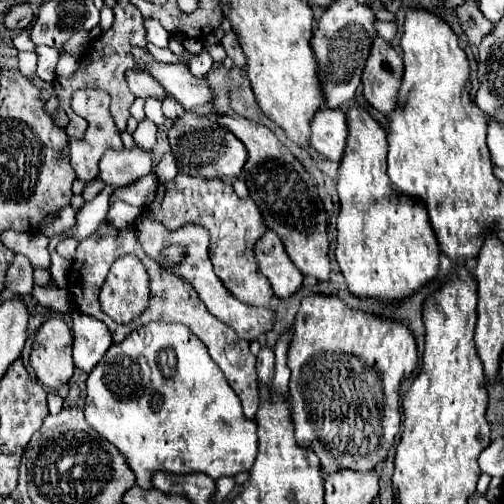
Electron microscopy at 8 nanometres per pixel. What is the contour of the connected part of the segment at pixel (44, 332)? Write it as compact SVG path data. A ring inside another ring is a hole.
M60 315L44 321L35 335L28 363L40 385L48 389L58 389L72 377L72 331Z

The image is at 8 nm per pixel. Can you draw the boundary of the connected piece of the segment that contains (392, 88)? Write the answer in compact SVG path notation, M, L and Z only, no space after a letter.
M380 35L374 37L370 57L362 71L364 99L384 115L394 109L398 83L402 81L402 57Z

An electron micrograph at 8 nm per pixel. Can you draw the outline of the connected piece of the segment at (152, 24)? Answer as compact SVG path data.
M148 19L146 21L146 39L158 47L168 47L168 33L162 29L162 25L156 19Z

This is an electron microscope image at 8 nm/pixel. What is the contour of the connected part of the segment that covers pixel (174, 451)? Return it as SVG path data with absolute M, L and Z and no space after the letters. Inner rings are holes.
M148 323L136 331L132 331L122 343L114 343L106 355L102 357L102 361L92 369L92 373L88 375L88 381L86 381L86 407L84 407L84 415L86 415L86 421L96 427L98 433L102 433L102 437L106 437L110 443L114 443L122 455L126 457L126 461L130 463L130 469L134 471L136 475L136 483L138 487L142 489L150 489L150 475L154 471L166 471L166 473L206 473L210 475L212 479L218 479L218 477L232 477L236 473L242 473L242 471L250 471L254 461L256 461L256 451L258 451L258 439L256 439L256 423L246 419L242 415L242 407L240 407L240 399L234 395L232 387L226 383L226 377L222 375L220 367L210 359L206 347L202 345L202 341L188 329L184 327L182 323Z

